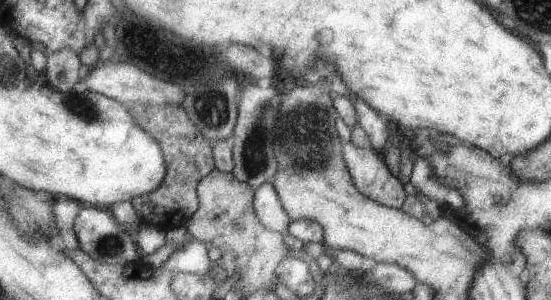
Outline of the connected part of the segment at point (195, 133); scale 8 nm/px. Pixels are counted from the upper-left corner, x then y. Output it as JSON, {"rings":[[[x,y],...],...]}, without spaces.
{"rings":[[[132,103],[128,105],[128,110],[140,126],[160,142],[168,165],[167,175],[159,189],[131,199],[135,207],[141,211],[141,223],[147,226],[158,226],[165,231],[179,225],[187,225],[200,208],[198,185],[216,168],[212,141],[198,130],[189,117],[189,112],[182,105],[150,106]]]}

